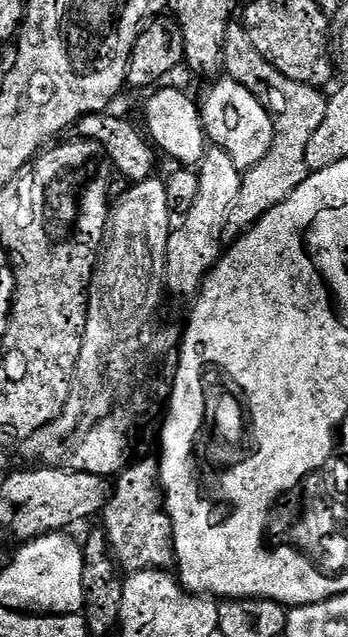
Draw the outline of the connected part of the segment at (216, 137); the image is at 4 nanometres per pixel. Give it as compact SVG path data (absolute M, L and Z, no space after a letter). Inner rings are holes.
M220 78L209 84L212 85L209 86L204 100L199 101L205 137L215 147L226 150L230 158L234 158L234 166L242 170L258 166L258 162L266 158L274 142L276 131L272 115L268 113L263 102L237 80Z

